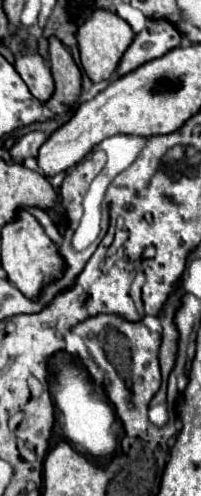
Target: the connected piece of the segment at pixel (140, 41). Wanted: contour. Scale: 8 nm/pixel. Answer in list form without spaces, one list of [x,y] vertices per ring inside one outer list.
[[[148,21],[146,29],[136,35],[128,51],[124,53],[118,71],[130,73],[136,67],[144,65],[146,61],[152,61],[156,57],[162,57],[170,49],[178,47],[182,43],[182,33],[174,27],[170,21]]]

